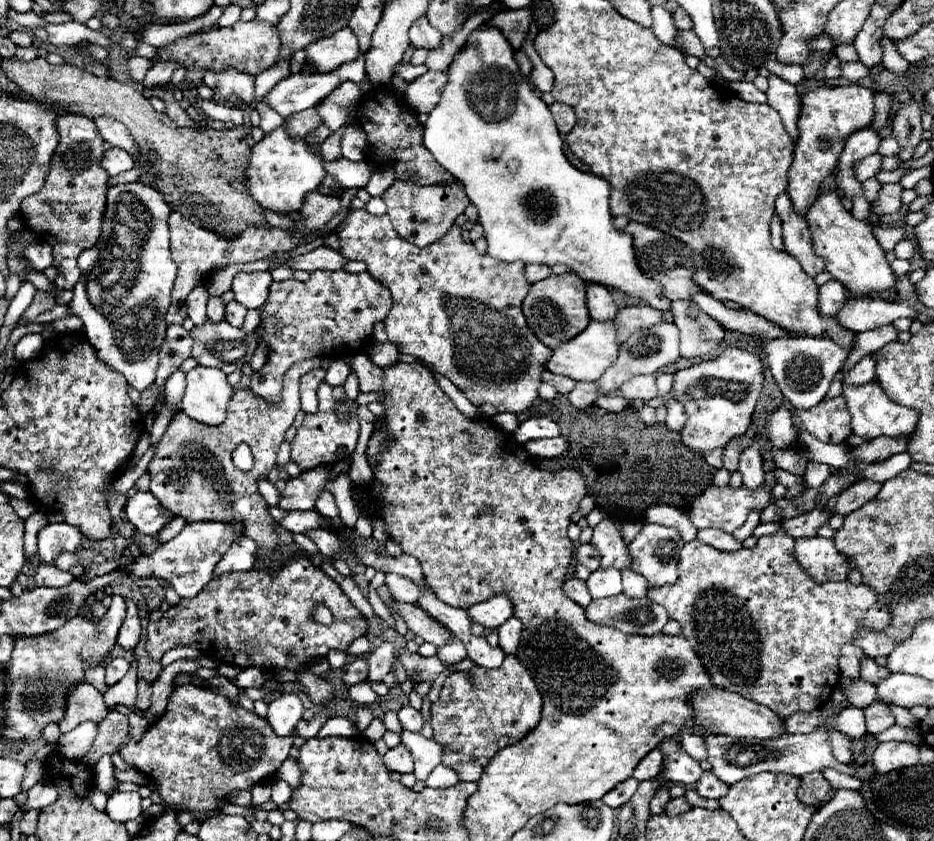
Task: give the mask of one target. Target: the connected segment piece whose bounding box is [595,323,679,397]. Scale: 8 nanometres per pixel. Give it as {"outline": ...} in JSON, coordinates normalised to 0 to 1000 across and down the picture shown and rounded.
{"outline":[[[706,384],[701,389],[695,389],[691,394],[682,394],[678,396],[663,417],[663,427],[656,436],[652,436],[646,448],[641,453],[637,453],[639,458],[639,472],[652,470],[658,463],[663,463],[673,448],[682,448],[682,446],[697,446],[703,439],[721,432],[725,427],[725,413],[727,413],[727,394],[723,389],[723,384]]]}

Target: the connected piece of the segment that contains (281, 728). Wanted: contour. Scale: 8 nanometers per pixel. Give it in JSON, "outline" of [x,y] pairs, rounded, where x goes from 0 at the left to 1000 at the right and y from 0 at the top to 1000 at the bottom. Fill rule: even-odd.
{"outline":[[[301,824],[297,831],[286,836],[286,857],[299,874],[309,874],[324,848],[324,836],[316,824]]]}

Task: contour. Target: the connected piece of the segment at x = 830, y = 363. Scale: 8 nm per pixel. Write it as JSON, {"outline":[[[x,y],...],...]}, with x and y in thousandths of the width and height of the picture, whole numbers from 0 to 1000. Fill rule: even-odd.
{"outline":[[[836,401],[836,403],[821,405],[817,415],[819,415],[819,427],[823,429],[823,439],[836,467],[853,486],[873,484],[883,472],[890,451],[903,436],[903,429],[909,422],[896,408],[888,403],[875,403],[875,401]]]}

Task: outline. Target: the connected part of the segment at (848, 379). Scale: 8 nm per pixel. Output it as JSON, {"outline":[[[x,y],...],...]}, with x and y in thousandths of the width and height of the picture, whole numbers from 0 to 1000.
{"outline":[[[924,424],[918,434],[903,446],[901,457],[924,458],[935,453],[935,448],[937,448],[937,434],[930,424]]]}

